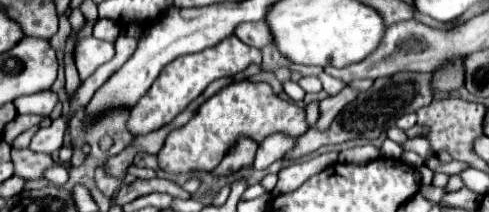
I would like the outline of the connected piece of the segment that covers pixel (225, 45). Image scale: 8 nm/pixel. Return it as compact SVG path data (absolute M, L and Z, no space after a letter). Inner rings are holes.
M234 35L220 41L216 47L210 47L210 49L204 49L200 53L182 55L180 59L174 59L172 63L168 63L168 67L164 67L164 71L152 83L148 93L134 105L132 115L128 119L128 129L134 135L146 135L150 131L160 129L162 125L170 123L192 99L196 99L214 79L230 77L234 73L244 71L250 63L260 63L260 61L262 61L260 51L254 49L254 47L244 45Z

